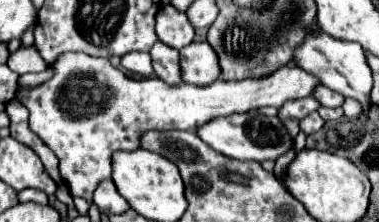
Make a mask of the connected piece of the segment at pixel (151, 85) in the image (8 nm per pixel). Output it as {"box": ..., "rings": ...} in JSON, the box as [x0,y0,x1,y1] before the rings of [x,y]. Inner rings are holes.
{"box":[17,53,319,201],"rings":[[[63,53],[55,63],[55,75],[39,87],[17,91],[17,99],[29,109],[29,125],[31,129],[53,149],[59,157],[61,177],[67,183],[73,197],[83,197],[93,201],[93,189],[103,179],[111,179],[111,155],[113,151],[135,151],[139,147],[139,137],[149,129],[197,129],[203,123],[233,113],[245,113],[257,107],[281,107],[285,101],[309,97],[311,91],[319,85],[315,77],[301,71],[299,67],[281,67],[277,73],[269,73],[269,77],[259,79],[241,79],[241,81],[223,81],[217,79],[211,85],[179,85],[171,87],[159,81],[157,77],[135,81],[125,73],[115,69],[109,59],[91,57],[85,53]]]}

